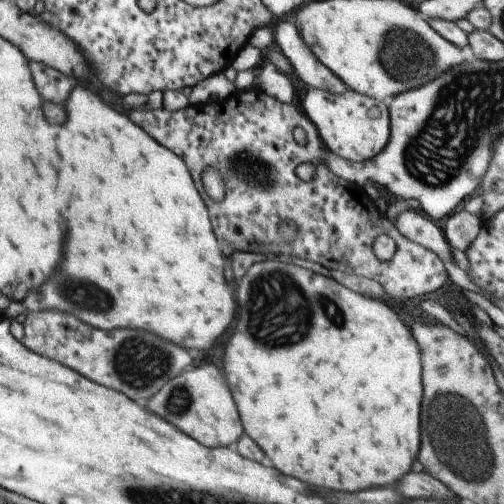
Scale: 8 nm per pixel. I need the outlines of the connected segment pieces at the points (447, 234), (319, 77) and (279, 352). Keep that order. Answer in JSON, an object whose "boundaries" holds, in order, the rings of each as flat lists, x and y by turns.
{"boundaries":[[[460,210,446,220,442,235,452,250,465,252,466,248,476,240,476,236,478,236,483,225,482,219,481,215]],[[295,15,284,16,275,24,273,30,273,40,290,62,294,74,308,84,308,87,324,89,334,94,347,91,349,88,346,88,340,78,312,54,308,44,302,40,295,22]],[[275,257,254,263,246,274,240,278,236,288,238,300,238,324,236,330,226,344,224,352,224,372,228,388,238,404,240,418,244,424,246,434,266,452,272,464,298,480,304,480,314,486,322,486,328,490,366,490,384,484,398,484,412,468,412,462,418,458,420,450,420,402,422,402,422,368,420,368,420,346,416,342,408,326,400,319,398,314,381,299,368,298,364,294,342,286,332,277,315,273,310,269,293,263,278,261]]]}

